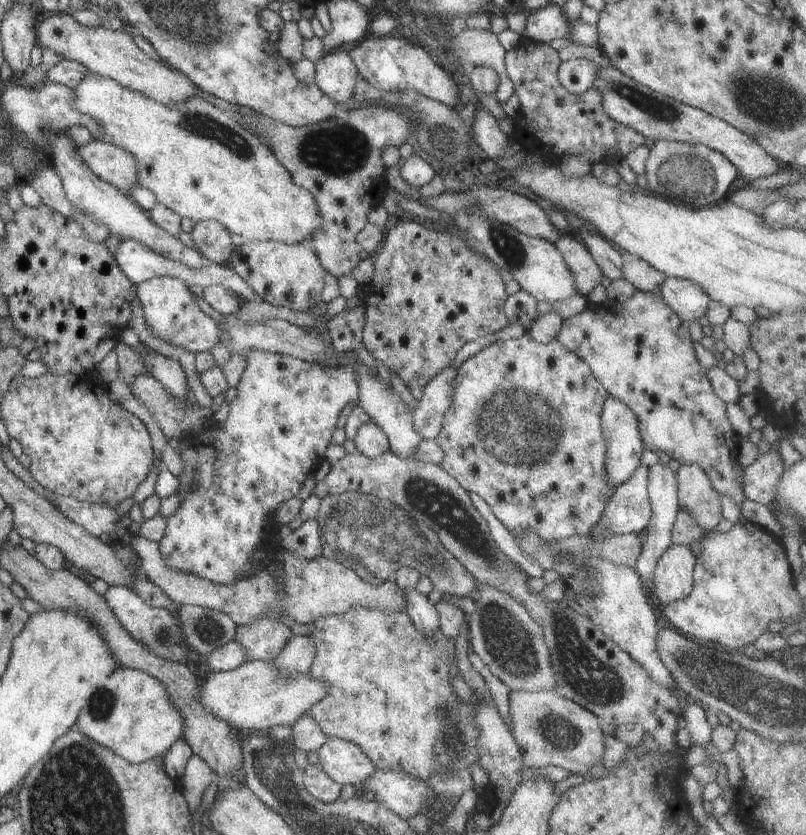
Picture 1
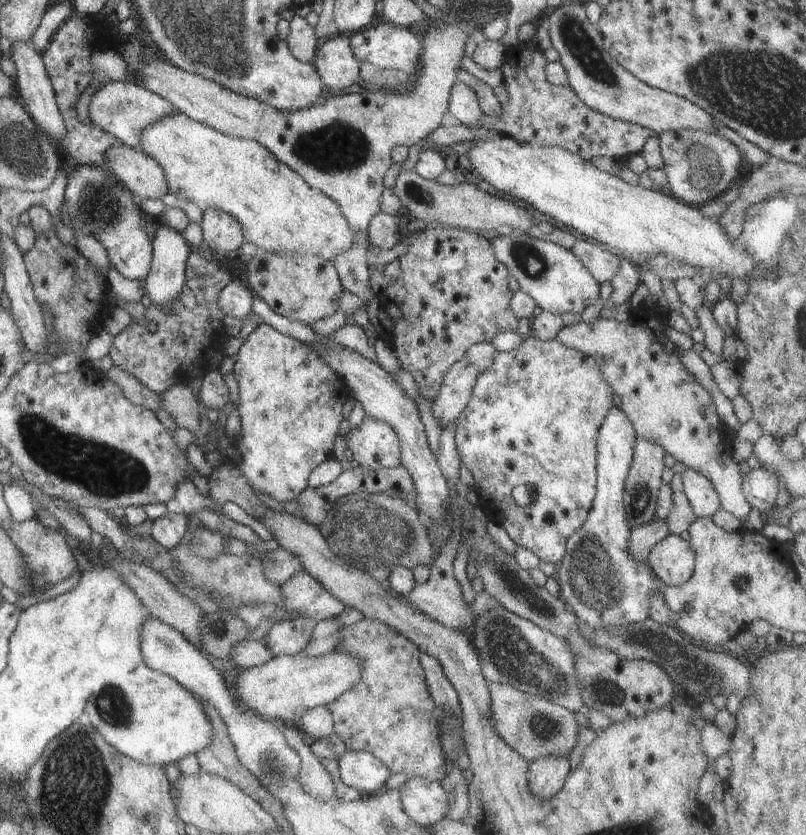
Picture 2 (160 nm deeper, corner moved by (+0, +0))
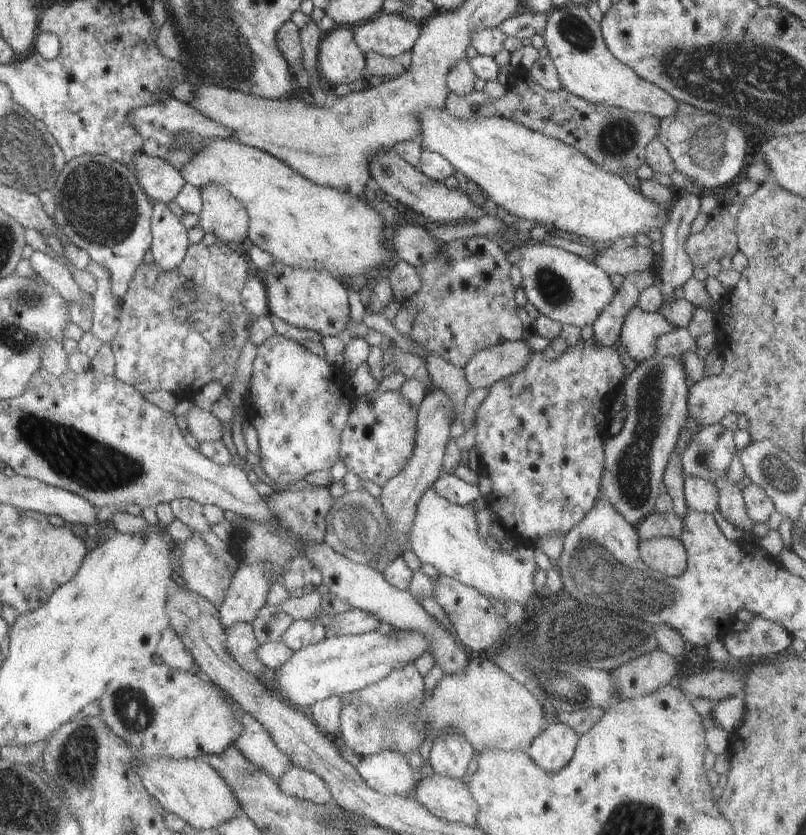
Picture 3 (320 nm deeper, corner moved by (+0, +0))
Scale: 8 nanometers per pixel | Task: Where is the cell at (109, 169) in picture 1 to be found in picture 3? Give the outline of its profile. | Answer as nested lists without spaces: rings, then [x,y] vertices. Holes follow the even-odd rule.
[[[144,152],[135,156],[132,170],[152,202],[172,202],[186,184],[179,170],[165,160],[149,157]]]

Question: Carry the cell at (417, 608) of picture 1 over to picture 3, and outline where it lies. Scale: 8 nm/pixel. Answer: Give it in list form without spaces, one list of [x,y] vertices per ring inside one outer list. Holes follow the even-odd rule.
[[[443,733],[436,737],[428,756],[434,772],[443,777],[461,779],[467,774],[467,766],[475,750],[459,733]]]

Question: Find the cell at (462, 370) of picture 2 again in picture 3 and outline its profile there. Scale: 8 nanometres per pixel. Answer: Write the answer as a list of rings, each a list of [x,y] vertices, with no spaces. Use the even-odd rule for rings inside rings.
[[[504,341],[476,353],[464,372],[473,388],[490,387],[499,380],[523,371],[532,360],[533,350],[526,341]]]

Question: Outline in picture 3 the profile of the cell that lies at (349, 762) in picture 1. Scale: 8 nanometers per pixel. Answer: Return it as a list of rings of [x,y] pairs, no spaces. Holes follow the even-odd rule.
[[[385,750],[362,758],[357,772],[366,784],[383,795],[410,796],[414,794],[416,780],[403,754]]]

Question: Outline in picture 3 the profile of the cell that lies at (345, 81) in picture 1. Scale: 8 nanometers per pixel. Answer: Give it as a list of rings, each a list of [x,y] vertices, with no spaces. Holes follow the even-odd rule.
[[[339,25],[323,36],[317,66],[320,77],[331,87],[350,84],[363,76],[365,56],[357,47],[352,30]]]

